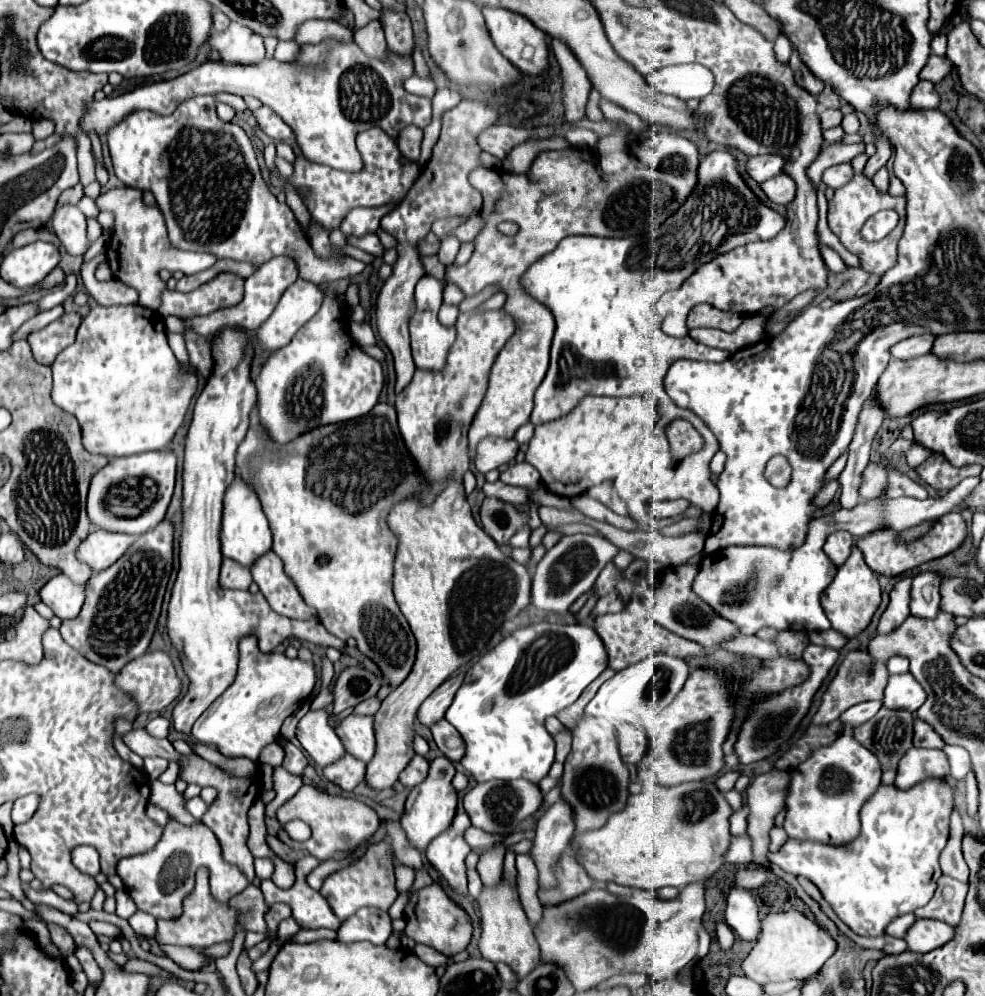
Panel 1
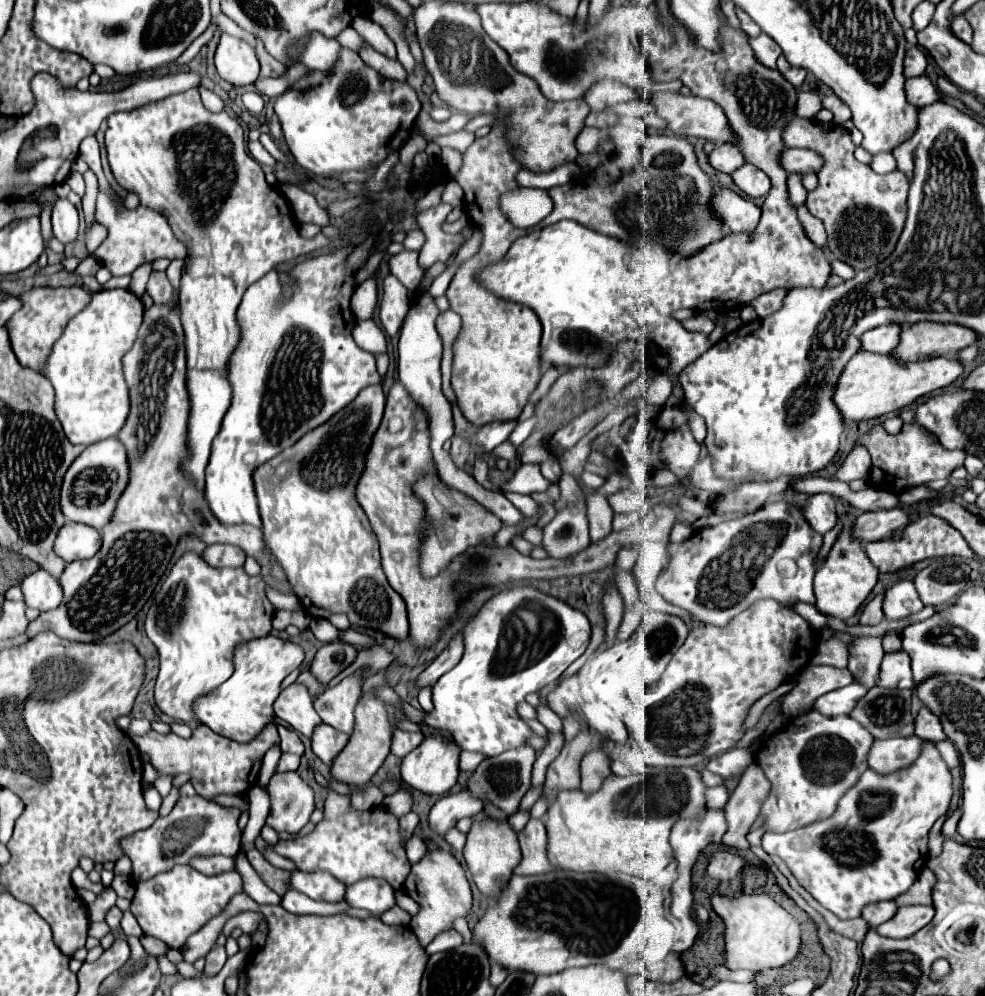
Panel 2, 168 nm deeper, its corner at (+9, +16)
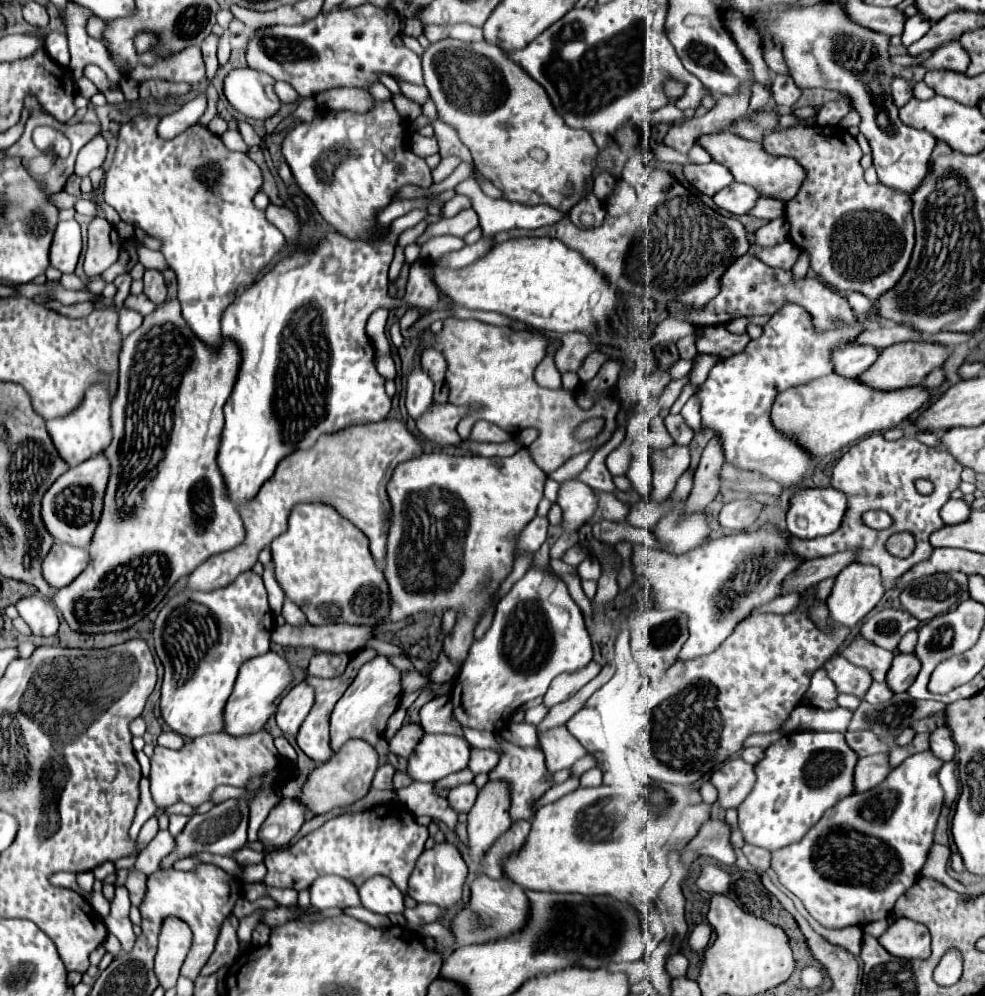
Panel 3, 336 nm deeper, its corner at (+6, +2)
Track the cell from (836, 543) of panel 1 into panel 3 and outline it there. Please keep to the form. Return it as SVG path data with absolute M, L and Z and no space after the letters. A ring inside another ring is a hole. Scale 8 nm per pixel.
M803 488L789 500L787 530L803 540L829 536L839 528L847 498L835 488Z

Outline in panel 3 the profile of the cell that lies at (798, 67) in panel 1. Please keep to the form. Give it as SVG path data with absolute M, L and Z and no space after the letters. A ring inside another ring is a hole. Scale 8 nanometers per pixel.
M775 76L771 90L773 90L773 98L775 98L777 106L791 108L797 102L797 98L801 96L801 90L795 86L791 76Z

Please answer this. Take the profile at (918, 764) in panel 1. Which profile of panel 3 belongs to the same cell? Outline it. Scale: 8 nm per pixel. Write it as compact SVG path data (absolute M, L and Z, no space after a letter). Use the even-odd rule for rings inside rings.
M883 754L859 758L853 772L853 792L865 792L867 788L877 786L889 770L889 758L883 758Z

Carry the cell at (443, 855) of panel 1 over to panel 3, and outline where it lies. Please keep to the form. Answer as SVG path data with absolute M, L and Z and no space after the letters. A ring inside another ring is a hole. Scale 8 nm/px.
M469 782L469 784L459 784L457 788L453 788L451 792L449 792L449 796L447 796L447 800L449 800L449 804L451 804L451 808L455 810L455 812L469 812L471 810L471 806L473 806L473 802L475 802L475 798L477 798L477 786L473 784L473 782Z

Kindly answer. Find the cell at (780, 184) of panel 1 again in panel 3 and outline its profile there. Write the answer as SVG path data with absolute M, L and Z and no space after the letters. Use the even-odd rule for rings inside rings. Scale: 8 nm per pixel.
M733 182L731 186L719 190L713 196L713 202L721 210L727 210L735 216L747 214L755 206L757 200L759 200L759 194L755 194L755 190L751 190L751 186L743 186L743 184L737 184L737 182Z

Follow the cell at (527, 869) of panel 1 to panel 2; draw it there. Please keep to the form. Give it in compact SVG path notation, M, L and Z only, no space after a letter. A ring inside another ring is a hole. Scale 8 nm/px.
M516 812L516 814L512 814L512 816L508 818L508 822L512 824L512 830L514 830L516 834L522 832L522 828L526 826L528 820L530 820L530 814L528 814L528 812Z

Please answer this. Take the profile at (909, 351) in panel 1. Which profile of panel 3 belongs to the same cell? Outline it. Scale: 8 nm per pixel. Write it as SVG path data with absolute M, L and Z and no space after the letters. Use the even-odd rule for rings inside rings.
M847 346L835 350L835 354L831 354L833 372L845 378L855 378L863 370L867 370L867 366L871 366L877 356L879 354L873 346Z

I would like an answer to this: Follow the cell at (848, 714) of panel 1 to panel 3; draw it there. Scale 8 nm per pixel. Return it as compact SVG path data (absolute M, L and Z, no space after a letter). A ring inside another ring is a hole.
M799 704L793 708L789 718L781 724L779 732L791 734L801 730L827 730L827 732L847 732L849 720L853 712L847 708L835 708L835 710L819 710L813 706Z

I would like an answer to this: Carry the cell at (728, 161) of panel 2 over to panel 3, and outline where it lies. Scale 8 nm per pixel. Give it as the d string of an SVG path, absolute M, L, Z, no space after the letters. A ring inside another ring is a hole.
M717 162L687 164L683 166L683 176L687 178L689 186L697 188L701 194L707 194L707 196L713 196L717 190L733 184L731 172Z

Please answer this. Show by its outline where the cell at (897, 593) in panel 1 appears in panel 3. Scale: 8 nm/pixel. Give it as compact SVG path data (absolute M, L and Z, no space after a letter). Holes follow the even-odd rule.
M859 636L843 650L843 656L855 666L863 666L865 670L869 670L875 682L885 682L885 676L893 660L893 652L883 650Z

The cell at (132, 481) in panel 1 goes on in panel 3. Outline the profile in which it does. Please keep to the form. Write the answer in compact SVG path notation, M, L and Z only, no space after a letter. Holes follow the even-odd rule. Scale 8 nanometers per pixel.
M97 454L95 458L89 458L87 462L67 470L55 480L55 484L45 492L41 500L43 524L55 540L81 548L85 548L91 542L91 534L95 532L99 514L103 510L103 494L107 478L109 478L109 462L107 458L103 458L103 454Z

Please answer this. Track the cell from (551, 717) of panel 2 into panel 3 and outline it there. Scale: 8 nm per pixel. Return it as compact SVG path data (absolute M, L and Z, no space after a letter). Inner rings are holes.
M539 704L539 706L533 706L533 708L529 708L529 710L525 710L525 722L529 722L529 724L541 724L541 720L545 718L545 714L547 714L547 706L545 704Z

